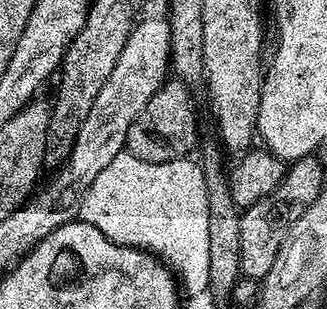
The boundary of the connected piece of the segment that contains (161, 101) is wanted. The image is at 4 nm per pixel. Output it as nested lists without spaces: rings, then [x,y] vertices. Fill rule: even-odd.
[[[178,79],[166,80],[164,85],[151,95],[147,107],[133,120],[133,126],[127,131],[125,149],[144,161],[163,163],[171,159],[189,157],[198,144],[197,141],[197,105],[193,102],[191,89]]]

